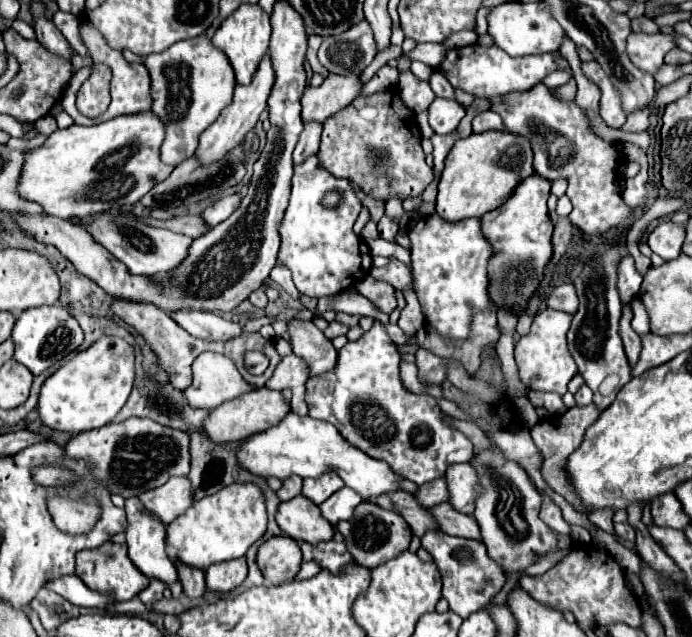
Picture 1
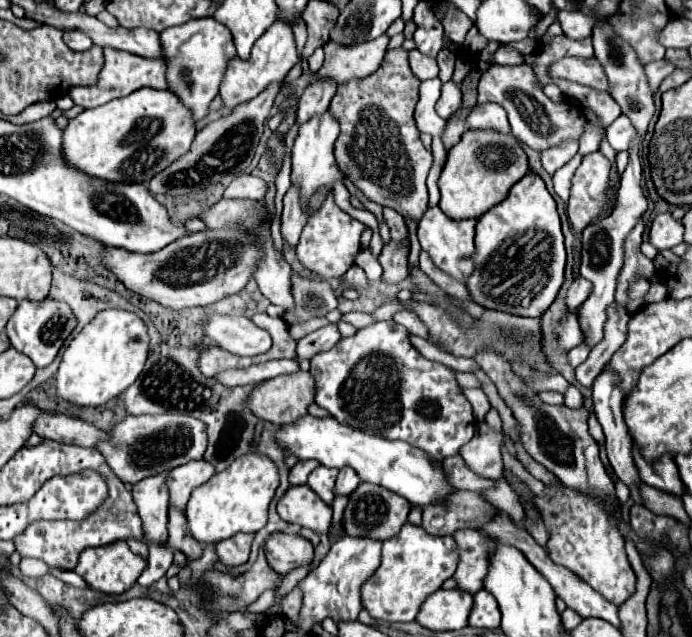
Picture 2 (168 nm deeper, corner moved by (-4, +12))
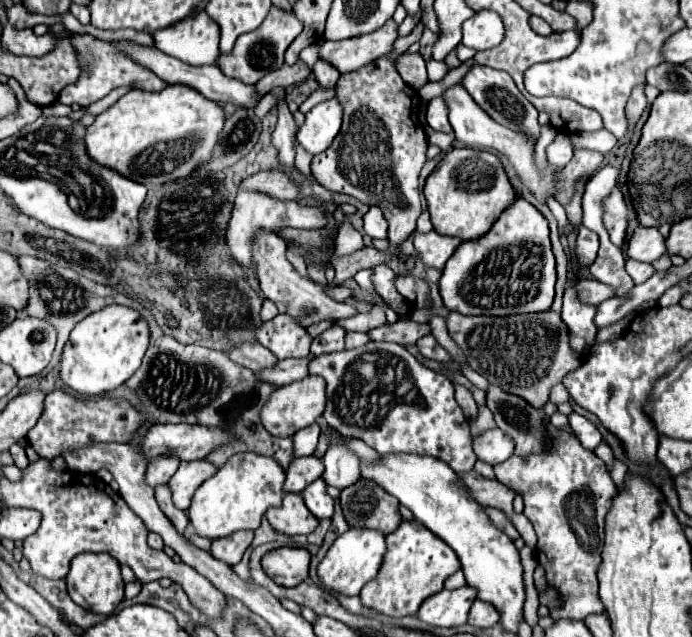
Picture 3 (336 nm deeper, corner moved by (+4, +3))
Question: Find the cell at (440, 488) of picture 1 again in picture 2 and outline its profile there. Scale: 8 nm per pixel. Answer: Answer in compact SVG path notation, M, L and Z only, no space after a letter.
M450 456L444 460L444 470L448 472L448 478L456 490L472 490L472 492L484 492L488 488L494 488L498 482L490 478L482 478L476 472L472 472L462 456Z

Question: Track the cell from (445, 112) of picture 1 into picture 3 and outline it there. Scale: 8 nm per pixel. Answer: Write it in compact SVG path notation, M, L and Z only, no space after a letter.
M434 97L428 103L428 107L426 107L426 123L436 131L444 131L444 133L452 131L450 123L448 123L448 109L446 109L446 99L444 97Z

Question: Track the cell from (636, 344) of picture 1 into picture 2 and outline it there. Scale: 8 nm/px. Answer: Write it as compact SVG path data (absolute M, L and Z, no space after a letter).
M642 218L636 222L636 228L630 230L630 234L624 240L624 266L622 272L617 278L616 291L614 298L626 306L626 290L630 280L634 280L638 274L644 278L650 278L656 268L652 264L652 260L648 260L642 252L640 252L640 244L642 244L642 232L644 232L644 222Z

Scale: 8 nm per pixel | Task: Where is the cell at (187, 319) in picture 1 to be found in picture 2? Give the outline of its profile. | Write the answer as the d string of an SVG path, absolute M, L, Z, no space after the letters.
M210 314L204 324L204 332L210 340L218 342L220 348L238 356L258 356L270 350L272 338L258 328L250 318L234 318Z

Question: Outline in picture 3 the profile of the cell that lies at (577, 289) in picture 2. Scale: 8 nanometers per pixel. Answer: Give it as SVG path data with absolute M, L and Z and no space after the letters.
M592 279L578 281L576 283L576 293L578 293L580 303L586 303L586 305L598 305L604 299L610 299L614 295L608 285L598 283L598 281L592 281Z

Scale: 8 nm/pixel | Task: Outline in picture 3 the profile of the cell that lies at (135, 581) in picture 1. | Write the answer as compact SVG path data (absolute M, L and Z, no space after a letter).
M84 553L72 559L70 573L66 575L68 593L86 611L110 615L118 607L118 603L124 599L124 581L120 575L120 563L114 561L110 555L96 555L96 553Z

